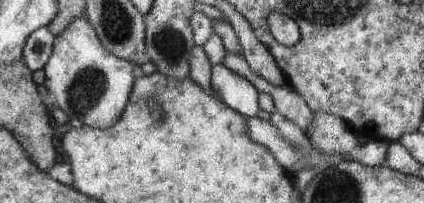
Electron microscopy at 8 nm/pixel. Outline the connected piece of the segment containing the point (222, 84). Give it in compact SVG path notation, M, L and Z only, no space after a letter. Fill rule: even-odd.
M224 64L214 66L213 89L225 105L232 107L245 118L263 115L258 105L258 90L243 76Z

